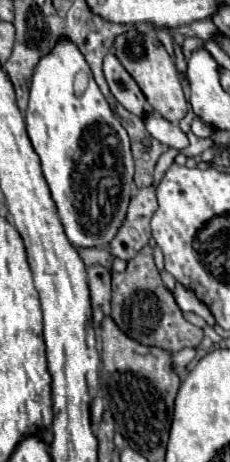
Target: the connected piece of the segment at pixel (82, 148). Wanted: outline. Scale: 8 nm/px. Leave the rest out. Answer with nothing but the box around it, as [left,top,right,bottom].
[25,39,135,249]

